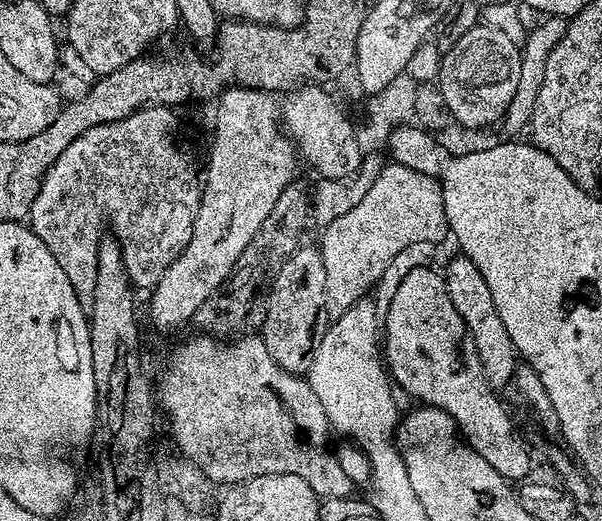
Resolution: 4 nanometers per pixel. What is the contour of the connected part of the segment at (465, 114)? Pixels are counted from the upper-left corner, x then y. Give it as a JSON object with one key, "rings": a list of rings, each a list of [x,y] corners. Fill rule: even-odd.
{"rings":[[[482,22],[456,40],[449,51],[443,53],[437,81],[441,95],[445,97],[445,106],[449,106],[451,111],[452,121],[463,128],[487,128],[490,124],[497,123],[506,113],[510,113],[513,93],[516,92],[517,82],[521,79],[522,57],[520,45],[514,44],[506,34],[501,34]]]}

